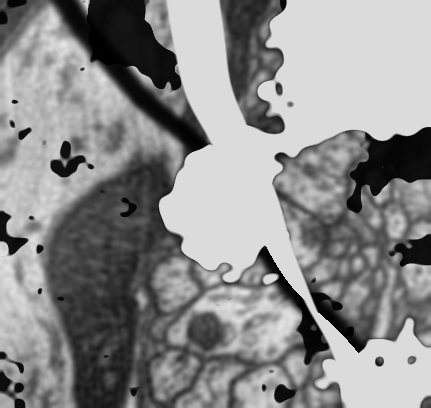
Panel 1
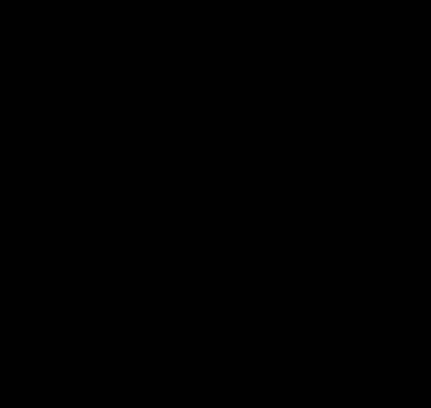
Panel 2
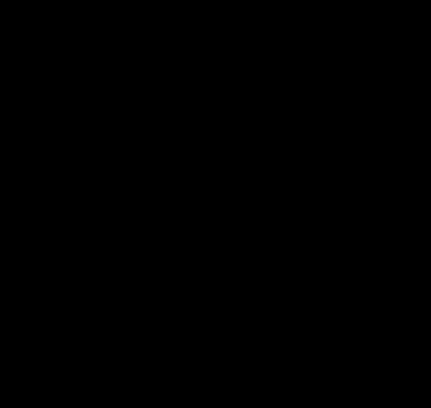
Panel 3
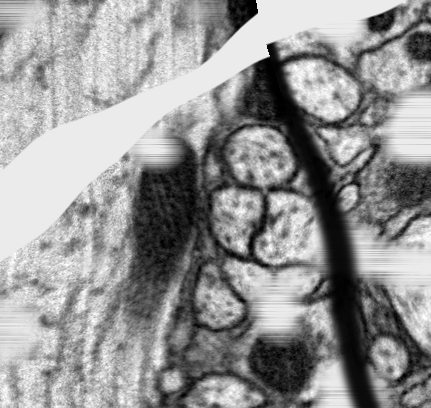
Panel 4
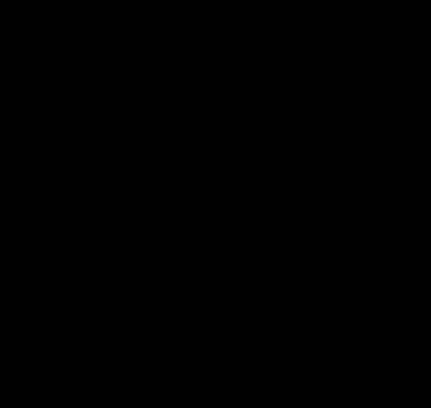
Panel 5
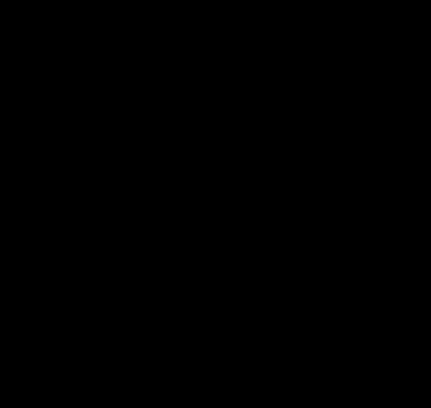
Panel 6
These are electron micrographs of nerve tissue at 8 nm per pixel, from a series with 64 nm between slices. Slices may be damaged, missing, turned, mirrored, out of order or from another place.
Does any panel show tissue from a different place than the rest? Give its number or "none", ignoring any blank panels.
none

